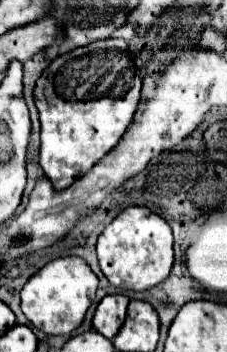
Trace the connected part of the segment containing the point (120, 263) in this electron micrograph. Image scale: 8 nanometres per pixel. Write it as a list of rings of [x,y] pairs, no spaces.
[[[133,205],[105,227],[97,241],[97,257],[111,285],[125,291],[147,291],[169,277],[173,265],[173,233],[169,223],[147,207]]]

